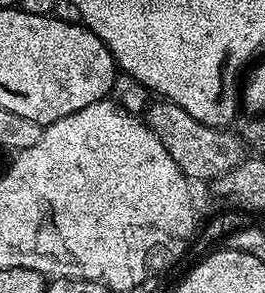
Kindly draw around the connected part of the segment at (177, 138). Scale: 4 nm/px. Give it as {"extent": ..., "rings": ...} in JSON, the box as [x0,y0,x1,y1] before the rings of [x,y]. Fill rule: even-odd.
{"extent":[147,101,246,183],"rings":[[[165,101],[160,105],[164,106],[153,105],[147,111],[147,124],[158,136],[158,140],[162,140],[166,152],[170,152],[170,156],[176,161],[178,168],[182,168],[187,178],[201,178],[202,181],[211,183],[240,165],[246,150],[235,133],[227,134],[224,128],[202,124],[173,102]]]}

